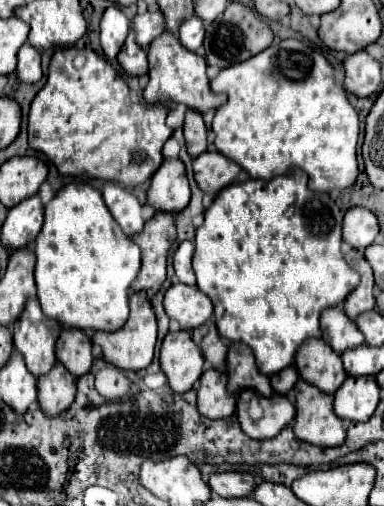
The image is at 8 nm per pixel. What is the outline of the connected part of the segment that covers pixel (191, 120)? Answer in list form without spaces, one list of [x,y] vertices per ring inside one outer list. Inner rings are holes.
[[[187,110],[185,116],[185,146],[187,152],[195,158],[207,150],[207,128],[203,124],[203,118],[195,110]]]

